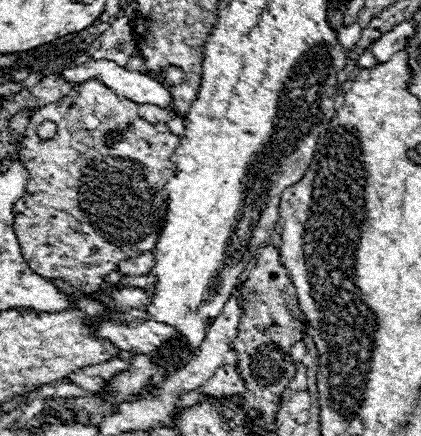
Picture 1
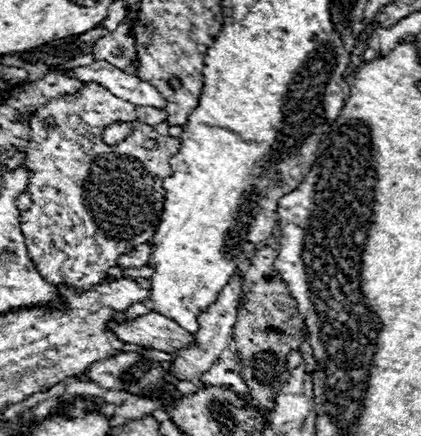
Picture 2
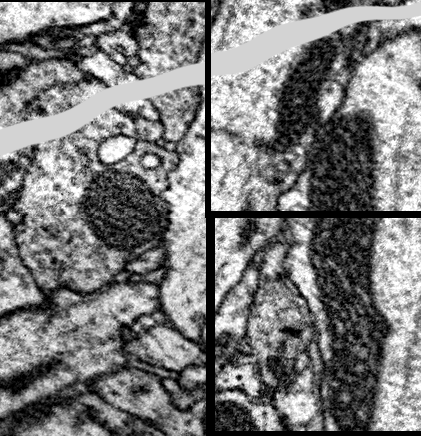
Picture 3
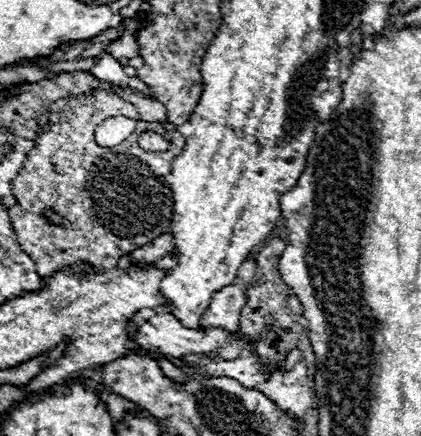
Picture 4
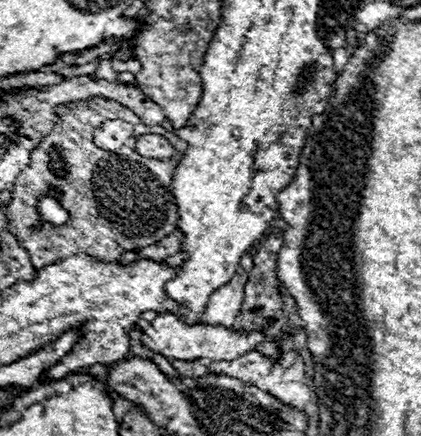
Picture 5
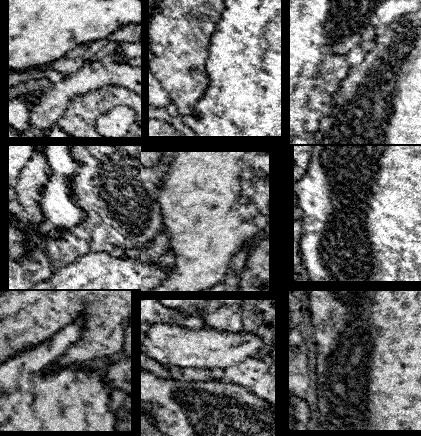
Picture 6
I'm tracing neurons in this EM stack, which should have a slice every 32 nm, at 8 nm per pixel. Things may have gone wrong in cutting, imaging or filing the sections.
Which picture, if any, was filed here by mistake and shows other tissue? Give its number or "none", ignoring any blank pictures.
none

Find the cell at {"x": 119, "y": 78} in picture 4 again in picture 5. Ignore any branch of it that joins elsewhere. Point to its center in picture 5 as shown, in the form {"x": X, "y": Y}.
{"x": 106, "y": 71}

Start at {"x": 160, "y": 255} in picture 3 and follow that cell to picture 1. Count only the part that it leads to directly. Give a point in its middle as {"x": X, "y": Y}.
{"x": 143, "y": 264}

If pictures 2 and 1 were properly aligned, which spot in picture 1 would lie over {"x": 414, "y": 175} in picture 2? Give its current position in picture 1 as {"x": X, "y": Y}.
{"x": 403, "y": 175}

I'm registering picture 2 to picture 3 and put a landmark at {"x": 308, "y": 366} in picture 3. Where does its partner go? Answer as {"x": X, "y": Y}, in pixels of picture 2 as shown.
{"x": 299, "y": 365}

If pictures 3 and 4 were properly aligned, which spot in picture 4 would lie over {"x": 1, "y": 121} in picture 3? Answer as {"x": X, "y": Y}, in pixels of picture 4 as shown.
{"x": 6, "y": 130}

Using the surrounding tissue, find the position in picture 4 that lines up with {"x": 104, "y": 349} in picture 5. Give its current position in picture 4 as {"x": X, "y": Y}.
{"x": 102, "y": 349}

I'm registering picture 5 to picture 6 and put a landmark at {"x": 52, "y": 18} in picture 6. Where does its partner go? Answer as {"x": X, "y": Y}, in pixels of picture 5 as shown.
{"x": 35, "y": 32}

